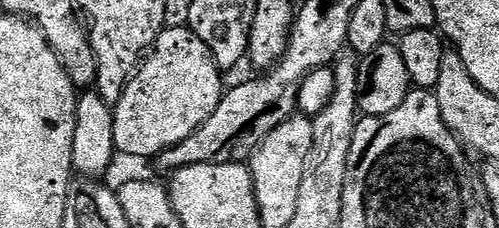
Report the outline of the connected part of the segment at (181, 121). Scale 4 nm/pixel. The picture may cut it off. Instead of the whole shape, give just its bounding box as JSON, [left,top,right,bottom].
[113,25,223,159]

